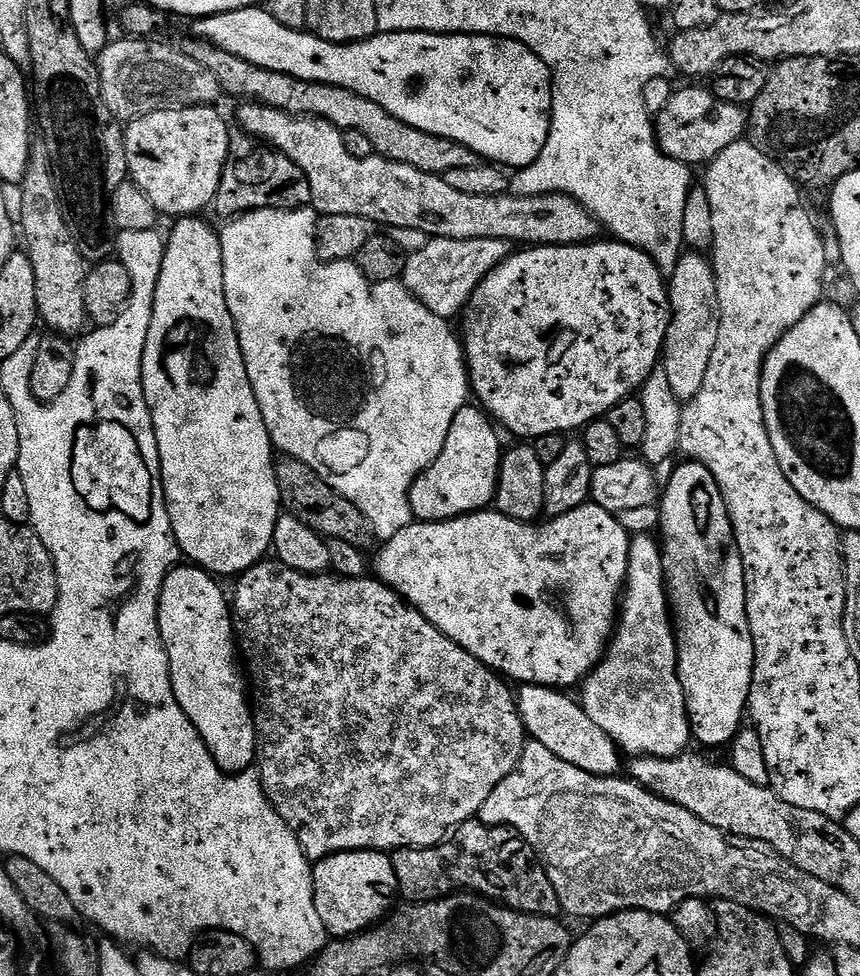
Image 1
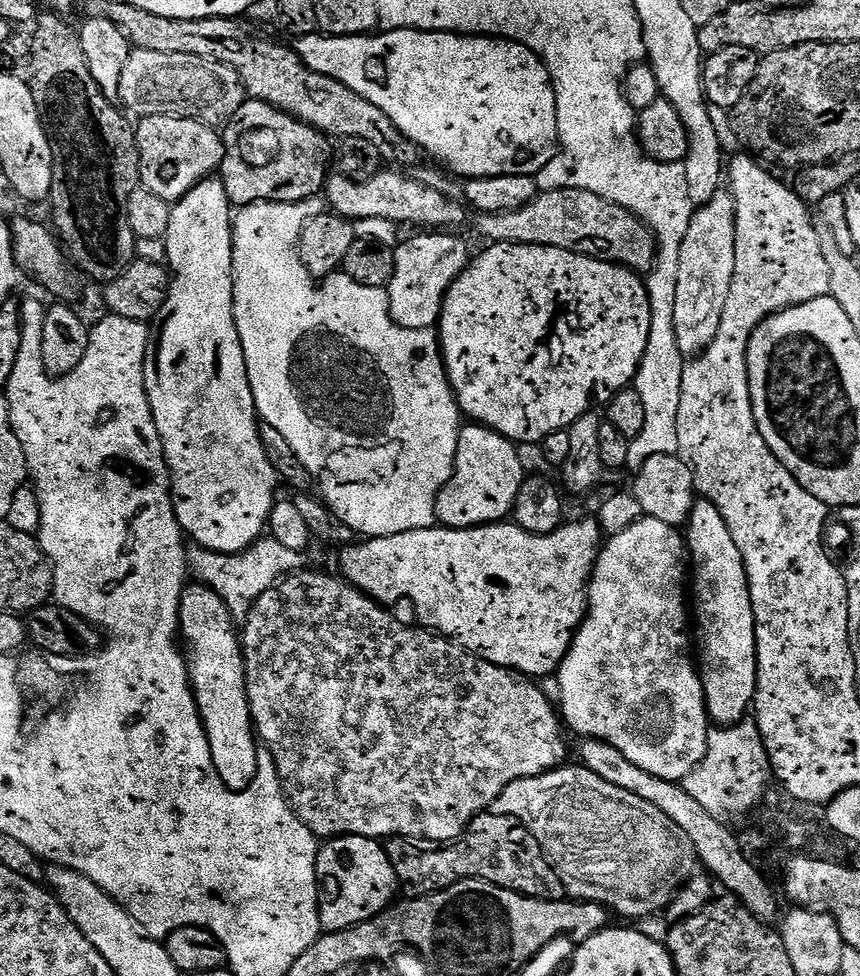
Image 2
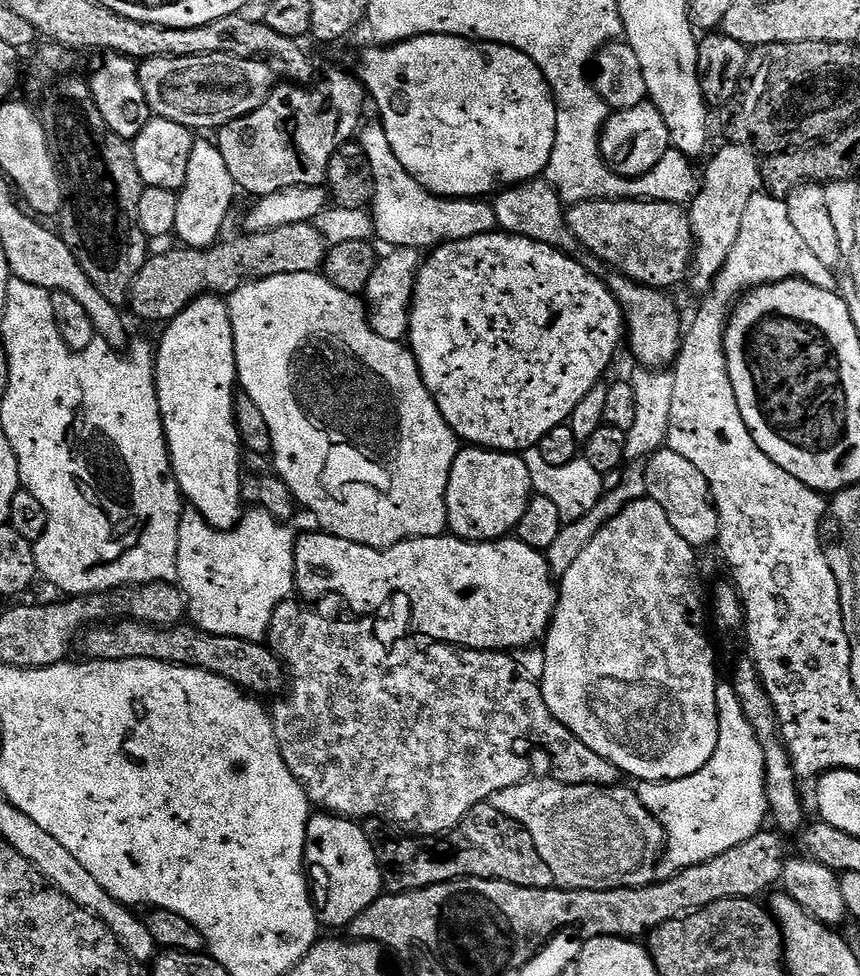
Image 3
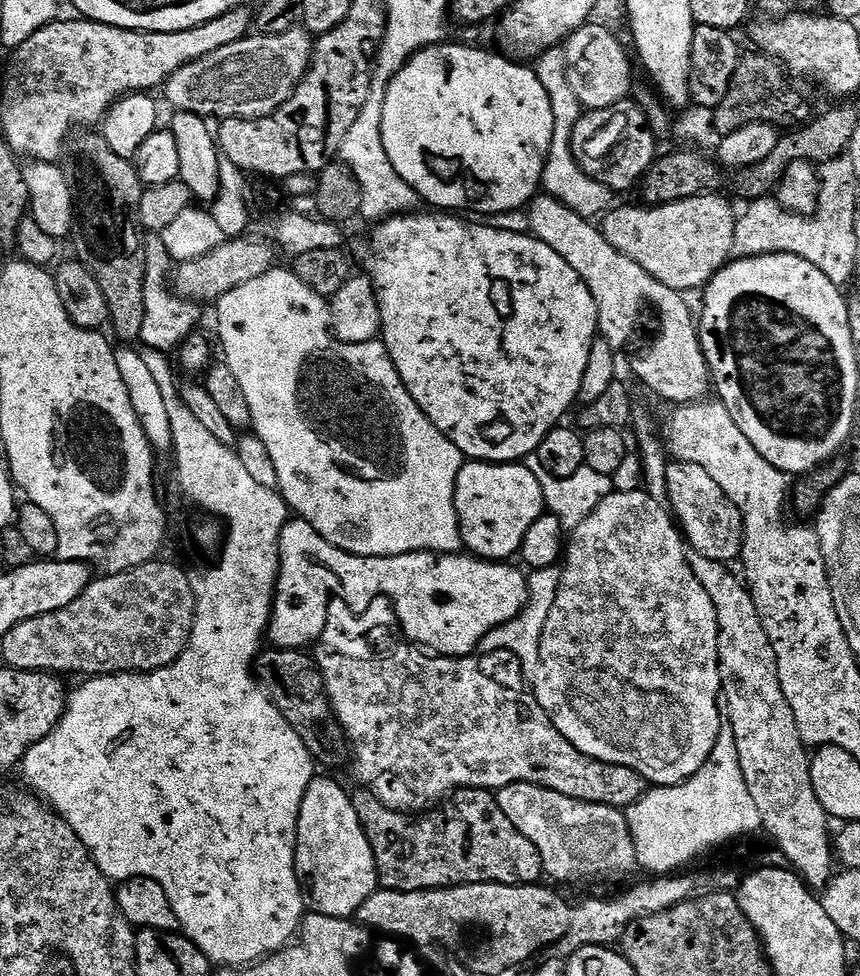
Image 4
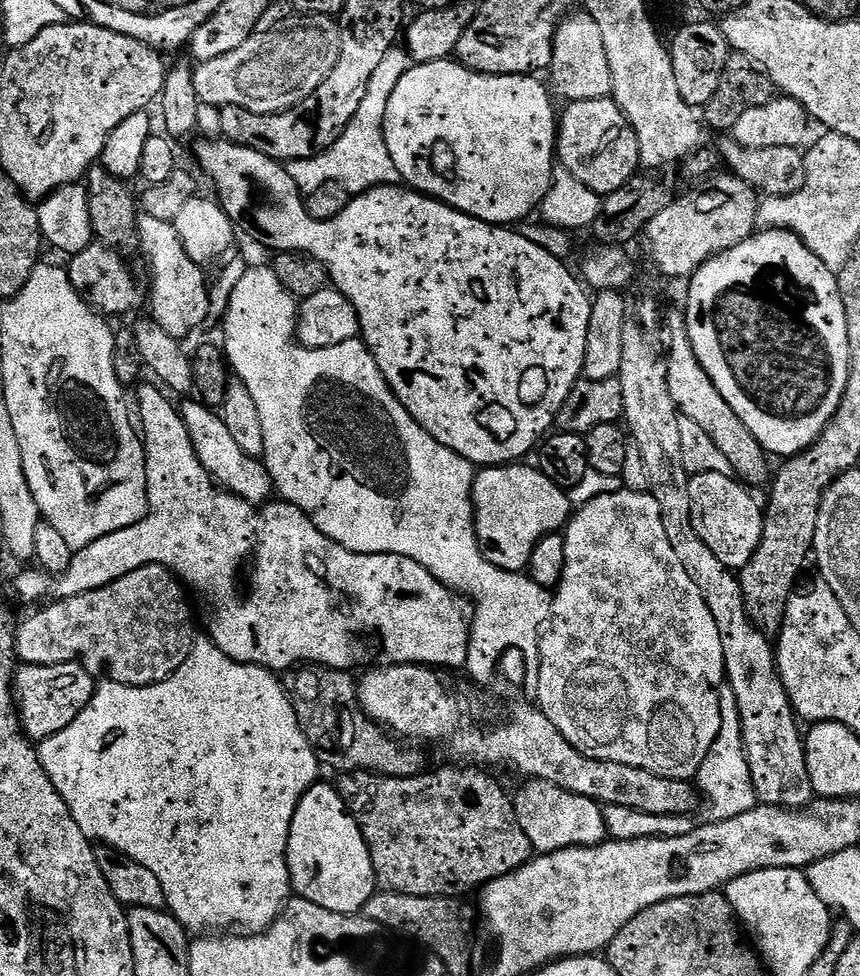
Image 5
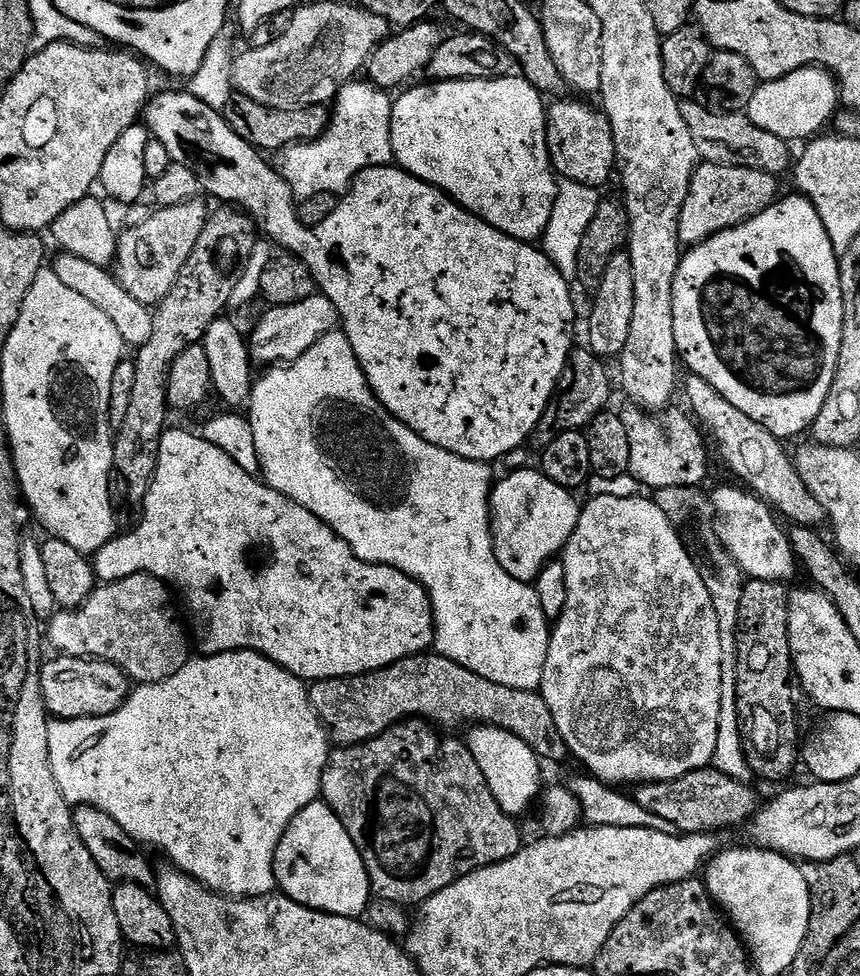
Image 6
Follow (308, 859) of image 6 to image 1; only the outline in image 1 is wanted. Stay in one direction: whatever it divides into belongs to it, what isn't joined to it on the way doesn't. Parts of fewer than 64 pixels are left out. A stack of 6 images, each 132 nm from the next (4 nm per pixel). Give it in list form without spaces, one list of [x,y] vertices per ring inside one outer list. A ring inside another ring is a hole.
[[[339,852],[324,860],[315,861],[312,869],[314,906],[318,906],[318,918],[326,926],[329,937],[351,938],[381,923],[393,911],[392,903],[398,900],[400,887],[394,874],[391,855],[382,852]]]

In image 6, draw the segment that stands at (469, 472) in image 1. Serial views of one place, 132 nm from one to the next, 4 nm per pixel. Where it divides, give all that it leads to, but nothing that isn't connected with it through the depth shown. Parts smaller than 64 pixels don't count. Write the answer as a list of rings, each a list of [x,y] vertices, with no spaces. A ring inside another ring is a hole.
[[[532,466],[509,472],[503,478],[505,480],[497,479],[492,486],[494,554],[510,578],[535,585],[538,574],[563,553],[575,534],[582,504],[572,497],[575,496],[573,489],[550,482],[544,472]]]

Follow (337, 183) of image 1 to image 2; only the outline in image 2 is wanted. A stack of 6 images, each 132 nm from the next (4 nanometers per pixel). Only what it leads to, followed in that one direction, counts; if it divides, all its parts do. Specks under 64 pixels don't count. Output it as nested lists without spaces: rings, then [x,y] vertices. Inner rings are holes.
[[[381,170],[369,180],[352,180],[343,174],[329,175],[326,180],[326,204],[335,215],[345,220],[389,220],[392,224],[421,224],[424,230],[452,230],[464,220],[466,208],[455,204],[436,188],[418,180],[407,180],[400,170]],[[554,190],[540,192],[526,206],[509,212],[498,214],[480,214],[475,217],[476,228],[485,236],[485,241],[494,244],[533,244],[534,246],[550,246],[558,250],[570,250],[595,260],[605,260],[631,268],[637,274],[647,273],[652,267],[656,255],[656,237],[652,229],[643,224],[637,216],[630,214],[622,206],[606,202],[598,198],[598,194],[590,194],[590,190]]]

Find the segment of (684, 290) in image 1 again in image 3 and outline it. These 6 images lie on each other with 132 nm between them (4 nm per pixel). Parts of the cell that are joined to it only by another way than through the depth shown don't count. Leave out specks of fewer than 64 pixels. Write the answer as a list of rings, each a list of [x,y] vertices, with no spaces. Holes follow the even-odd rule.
[[[725,143],[716,153],[711,153],[712,161],[702,168],[702,179],[696,189],[696,195],[687,209],[688,221],[692,227],[694,251],[690,269],[690,284],[699,294],[712,291],[712,283],[722,270],[726,258],[730,258],[730,250],[738,238],[738,230],[742,230],[742,218],[746,215],[746,206],[750,206],[750,198],[757,195],[761,187],[761,161],[757,153],[745,144]]]

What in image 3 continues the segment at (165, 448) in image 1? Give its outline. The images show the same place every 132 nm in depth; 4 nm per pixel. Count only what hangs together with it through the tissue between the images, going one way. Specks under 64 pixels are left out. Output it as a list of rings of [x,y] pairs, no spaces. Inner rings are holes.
[[[193,139],[184,171],[184,184],[178,190],[175,239],[186,248],[211,248],[221,239],[220,231],[228,220],[235,196],[238,196],[238,189],[234,178],[230,178],[230,169],[226,166],[226,158],[222,158],[219,143]],[[205,294],[192,300],[173,318],[167,321],[160,345],[154,348],[156,358],[156,393],[158,410],[168,443],[168,457],[172,473],[180,487],[181,497],[190,503],[196,512],[212,528],[230,529],[236,527],[242,515],[240,508],[240,474],[242,475],[242,445],[240,431],[236,425],[236,351],[234,330],[230,322],[228,305],[219,295]]]

